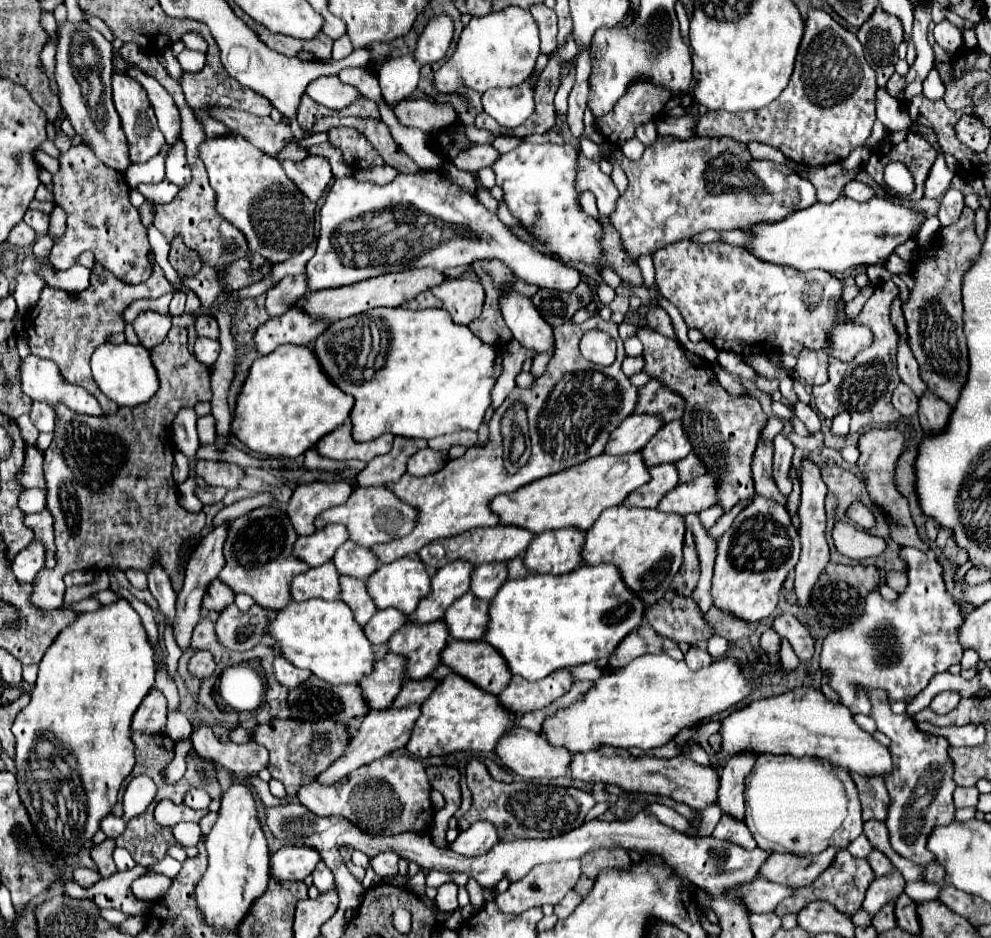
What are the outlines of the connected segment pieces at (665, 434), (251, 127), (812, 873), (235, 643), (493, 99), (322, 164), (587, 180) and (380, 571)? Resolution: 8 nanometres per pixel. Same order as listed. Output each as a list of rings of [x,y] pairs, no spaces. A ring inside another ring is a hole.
[[[673,420],[671,424],[665,424],[643,448],[643,460],[645,466],[659,466],[659,464],[675,464],[683,460],[691,452],[691,444],[687,440],[687,434],[683,432],[683,426],[679,420]]]
[[[207,108],[207,112],[273,158],[289,146],[289,138],[293,136],[290,126],[282,121],[275,123],[270,116],[253,116],[233,108]]]
[[[827,848],[815,856],[791,856],[791,854],[771,854],[761,870],[759,876],[775,882],[787,884],[789,888],[801,888],[811,884],[833,860],[835,848]]]
[[[231,604],[219,614],[215,622],[217,640],[229,650],[247,652],[263,640],[267,634],[267,624],[275,614],[275,610],[261,606],[253,606],[249,612],[239,612],[239,608]]]
[[[529,82],[515,88],[495,88],[483,94],[483,108],[505,128],[521,126],[535,110],[533,90]]]
[[[309,156],[301,162],[285,160],[283,170],[295,182],[295,186],[313,202],[317,202],[323,196],[325,186],[333,178],[331,166],[323,156]]]
[[[581,154],[577,160],[577,192],[581,194],[583,190],[591,190],[595,194],[601,216],[605,218],[611,216],[611,212],[615,210],[619,192],[613,180],[599,170],[599,164]]]
[[[399,558],[391,564],[381,564],[371,578],[367,578],[367,592],[373,598],[375,606],[379,610],[387,610],[387,608],[397,608],[399,612],[403,612],[405,616],[411,614],[419,600],[425,598],[431,592],[431,578],[429,572],[425,568],[425,564],[421,564],[421,560],[417,558]]]

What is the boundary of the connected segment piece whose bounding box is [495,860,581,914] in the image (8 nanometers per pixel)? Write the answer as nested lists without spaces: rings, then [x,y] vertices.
[[[563,860],[563,862],[551,862],[551,864],[539,864],[535,866],[523,880],[517,880],[509,886],[507,892],[499,894],[495,898],[497,908],[503,914],[521,914],[529,908],[543,906],[543,904],[557,904],[569,890],[573,890],[575,882],[581,876],[581,862],[579,860]]]

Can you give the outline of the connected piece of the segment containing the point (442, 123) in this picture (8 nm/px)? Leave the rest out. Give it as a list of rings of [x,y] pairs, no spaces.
[[[427,98],[399,102],[393,110],[403,126],[421,128],[423,132],[441,130],[441,128],[457,122],[457,116],[455,116],[455,110],[451,104],[439,104],[439,102],[433,102]]]

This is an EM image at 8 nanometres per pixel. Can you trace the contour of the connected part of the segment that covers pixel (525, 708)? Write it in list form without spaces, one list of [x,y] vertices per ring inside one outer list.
[[[565,668],[537,682],[527,682],[521,676],[513,676],[509,686],[497,698],[507,712],[523,716],[527,712],[535,712],[549,706],[553,700],[567,694],[571,684],[573,676]]]

